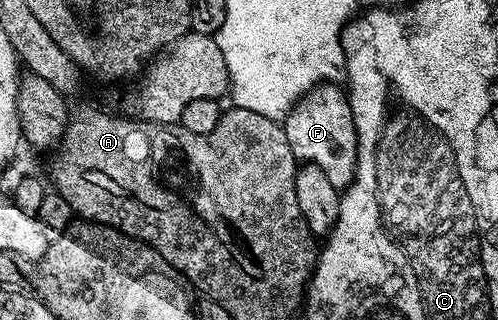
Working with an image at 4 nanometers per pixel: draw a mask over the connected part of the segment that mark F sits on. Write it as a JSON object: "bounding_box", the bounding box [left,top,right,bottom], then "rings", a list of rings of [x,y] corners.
{"bounding_box":[283,84,357,191],"rings":[[[318,84],[293,107],[293,111],[285,115],[283,125],[287,132],[287,144],[291,144],[291,152],[295,152],[298,163],[310,162],[315,168],[321,168],[327,180],[335,184],[335,188],[344,191],[357,176],[357,129],[355,116],[349,103],[349,95],[340,85]]]}

